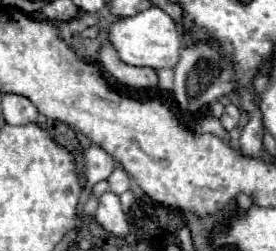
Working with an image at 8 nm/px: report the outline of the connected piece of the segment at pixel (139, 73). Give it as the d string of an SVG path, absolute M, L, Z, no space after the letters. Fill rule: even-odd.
M104 45L100 49L100 61L102 61L104 69L114 79L118 79L122 85L128 85L128 87L138 89L138 91L154 89L158 85L158 75L154 69L126 65L124 61L120 61L120 57L116 55L116 49L112 45Z

